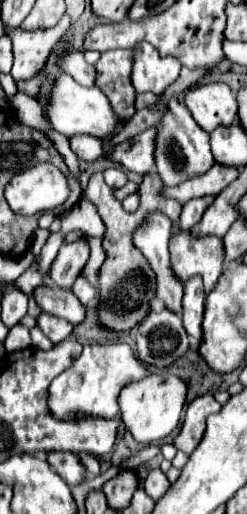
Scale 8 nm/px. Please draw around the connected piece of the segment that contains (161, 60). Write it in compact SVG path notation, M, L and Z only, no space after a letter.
M135 47L131 83L137 93L163 93L179 75L181 63L173 55L159 55L155 47Z

